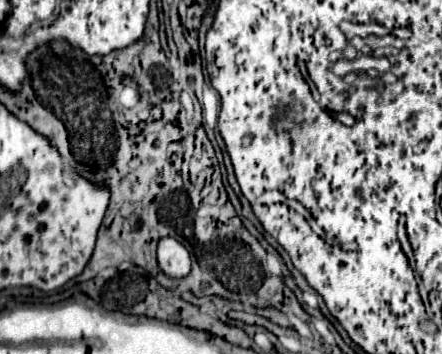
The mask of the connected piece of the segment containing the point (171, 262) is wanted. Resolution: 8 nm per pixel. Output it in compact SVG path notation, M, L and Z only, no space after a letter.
M161 238L157 260L161 272L169 278L185 278L191 272L191 254L181 242L175 242L173 238Z

